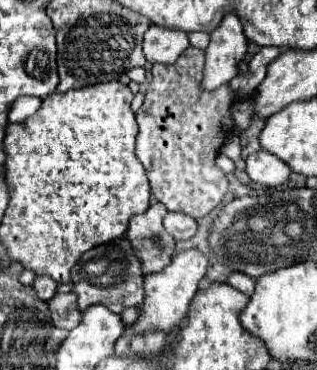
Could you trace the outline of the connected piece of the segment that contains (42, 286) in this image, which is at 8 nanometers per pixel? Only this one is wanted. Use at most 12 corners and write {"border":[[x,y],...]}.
{"border":[[48,276],[34,278],[32,288],[44,302],[56,294]]}

